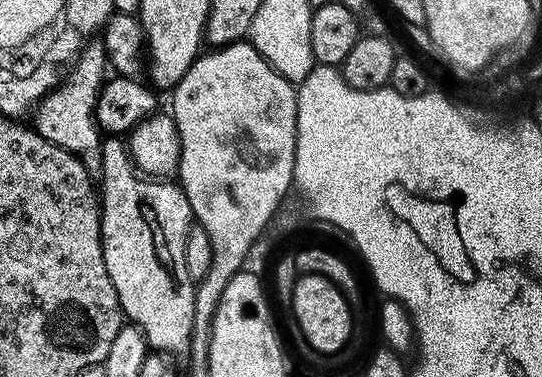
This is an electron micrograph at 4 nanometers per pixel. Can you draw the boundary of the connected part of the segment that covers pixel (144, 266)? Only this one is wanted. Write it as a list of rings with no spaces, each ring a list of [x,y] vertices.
[[[105,137],[101,140],[99,206],[103,261],[107,265],[111,285],[115,285],[124,318],[140,329],[146,344],[154,352],[169,357],[184,356],[189,349],[191,325],[195,317],[195,280],[187,273],[187,265],[183,262],[183,245],[187,245],[187,233],[194,218],[184,191],[176,182],[142,177],[129,157],[126,140]]]

